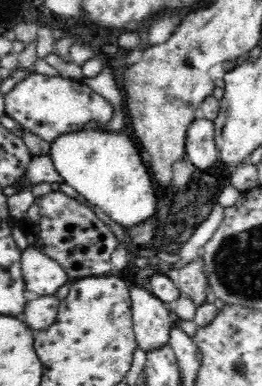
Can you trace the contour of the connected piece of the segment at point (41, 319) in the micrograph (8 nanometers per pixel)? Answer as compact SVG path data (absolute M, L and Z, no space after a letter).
M42 296L35 300L29 300L24 307L23 313L26 318L24 322L32 328L32 330L50 329L58 319L58 306L60 300L54 296Z

